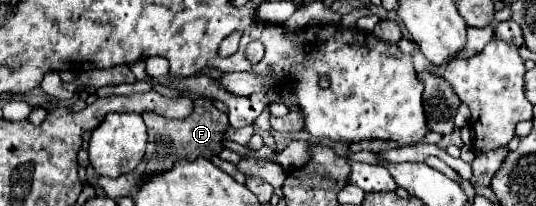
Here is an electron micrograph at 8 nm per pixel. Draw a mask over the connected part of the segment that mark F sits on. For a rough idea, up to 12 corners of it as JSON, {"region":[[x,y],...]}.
{"region":[[195,99],[185,119],[144,111],[148,167],[210,159],[224,149],[228,115]]}

